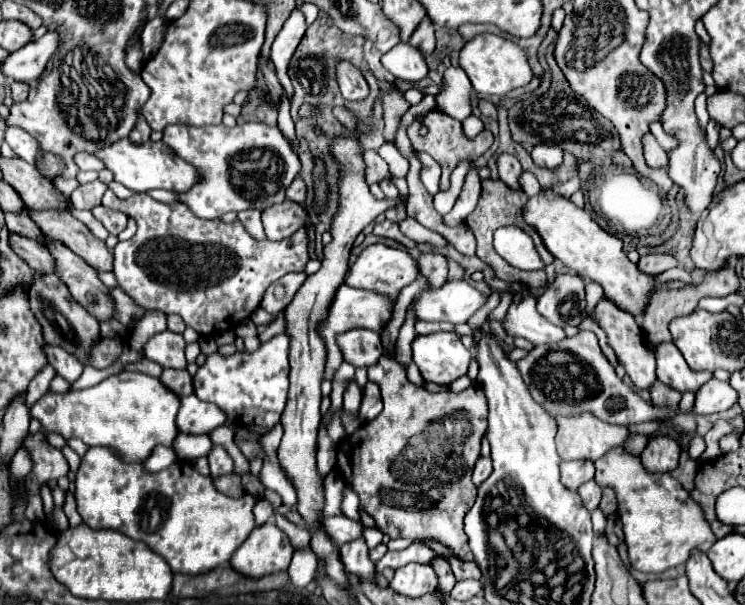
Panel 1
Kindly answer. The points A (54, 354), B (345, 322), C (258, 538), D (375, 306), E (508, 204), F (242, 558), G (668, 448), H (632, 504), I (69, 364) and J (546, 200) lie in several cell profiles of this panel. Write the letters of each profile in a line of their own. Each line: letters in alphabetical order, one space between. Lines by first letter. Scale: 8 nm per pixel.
A I
B D
C F
E
G
H
J

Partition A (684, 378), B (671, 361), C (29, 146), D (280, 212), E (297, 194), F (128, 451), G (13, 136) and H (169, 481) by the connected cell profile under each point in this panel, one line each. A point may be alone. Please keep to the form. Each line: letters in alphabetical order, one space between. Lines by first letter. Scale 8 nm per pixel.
A B
C G
D
E
F
H

